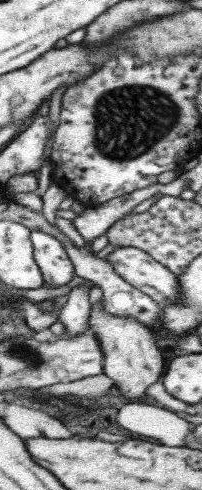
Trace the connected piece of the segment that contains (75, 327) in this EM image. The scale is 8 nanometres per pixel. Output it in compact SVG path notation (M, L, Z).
M84 284L74 286L68 293L66 304L60 310L57 321L64 326L66 335L74 337L88 333L88 291L90 287Z

